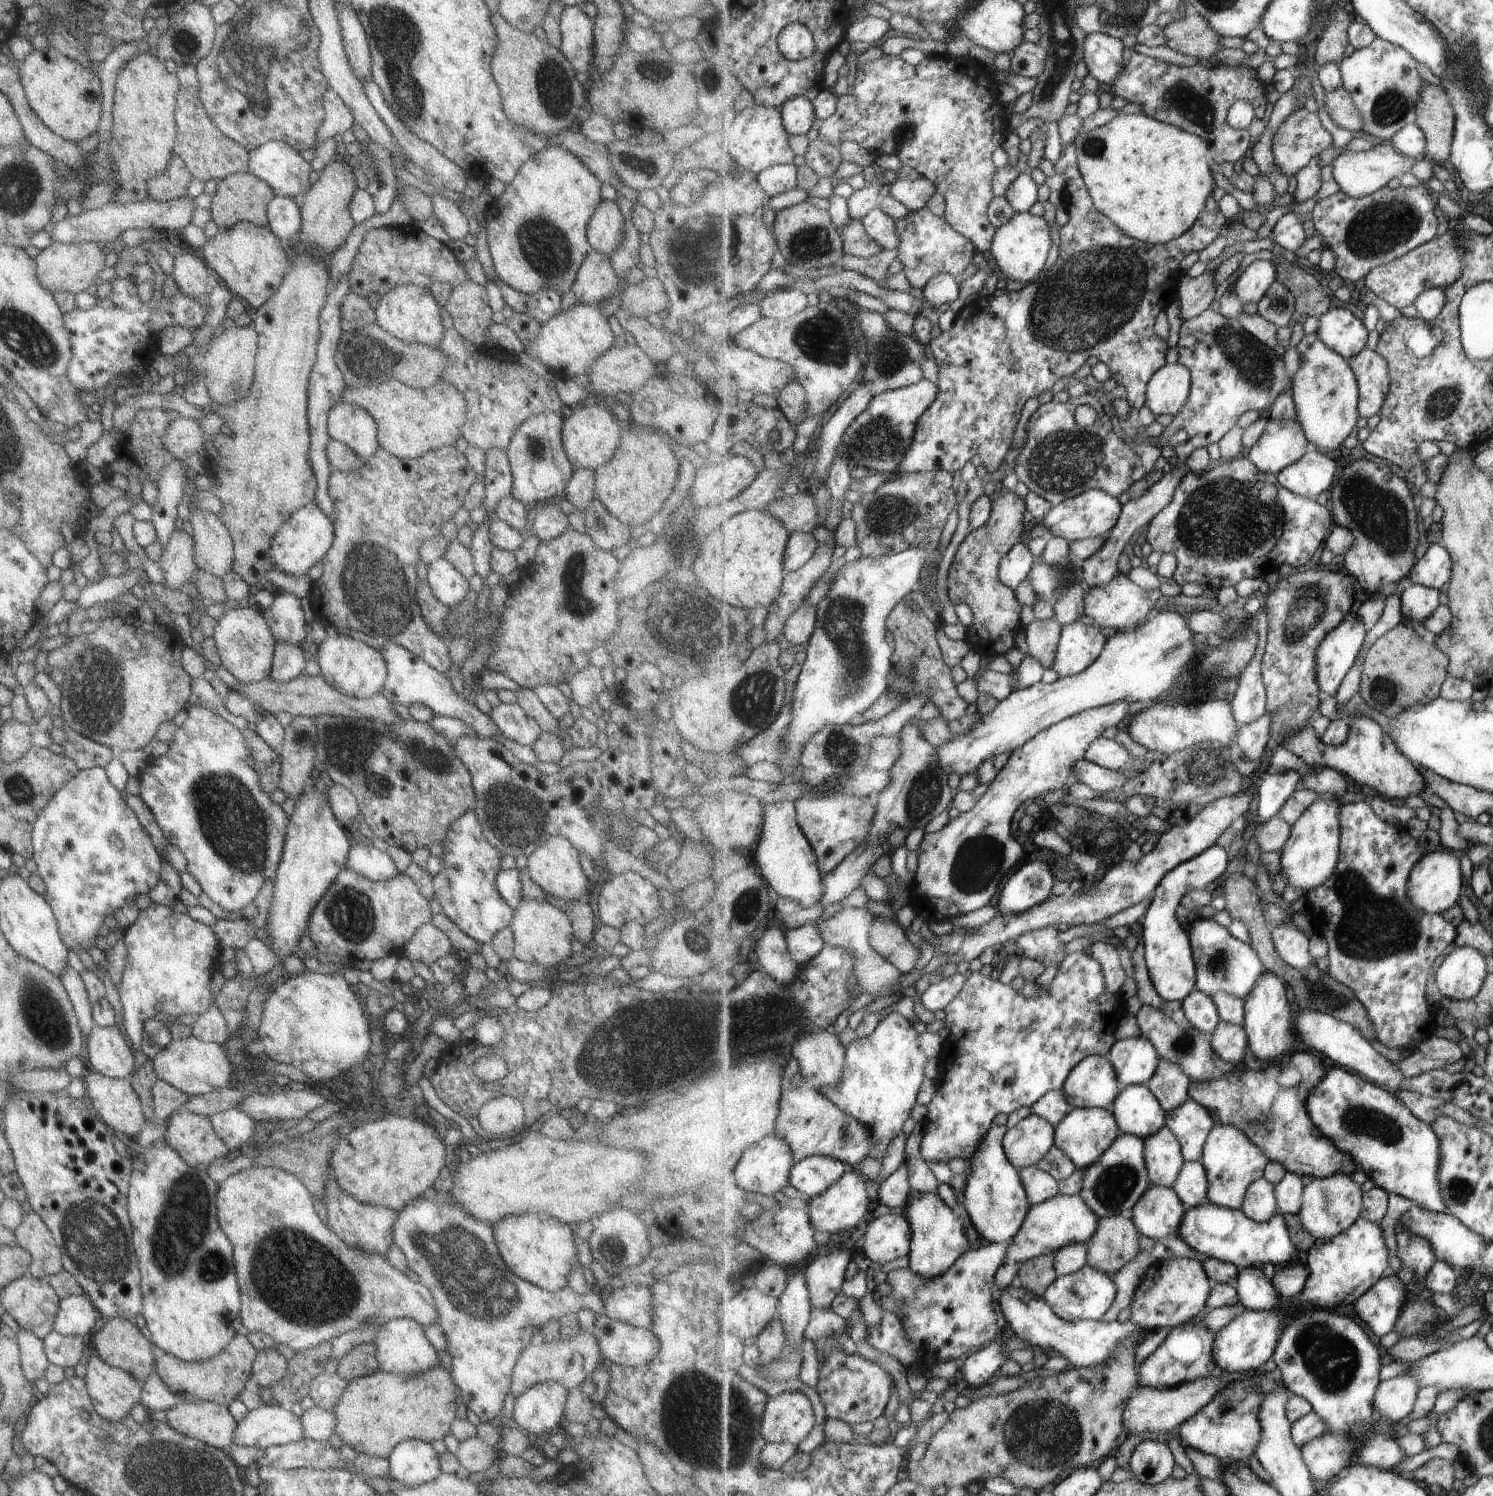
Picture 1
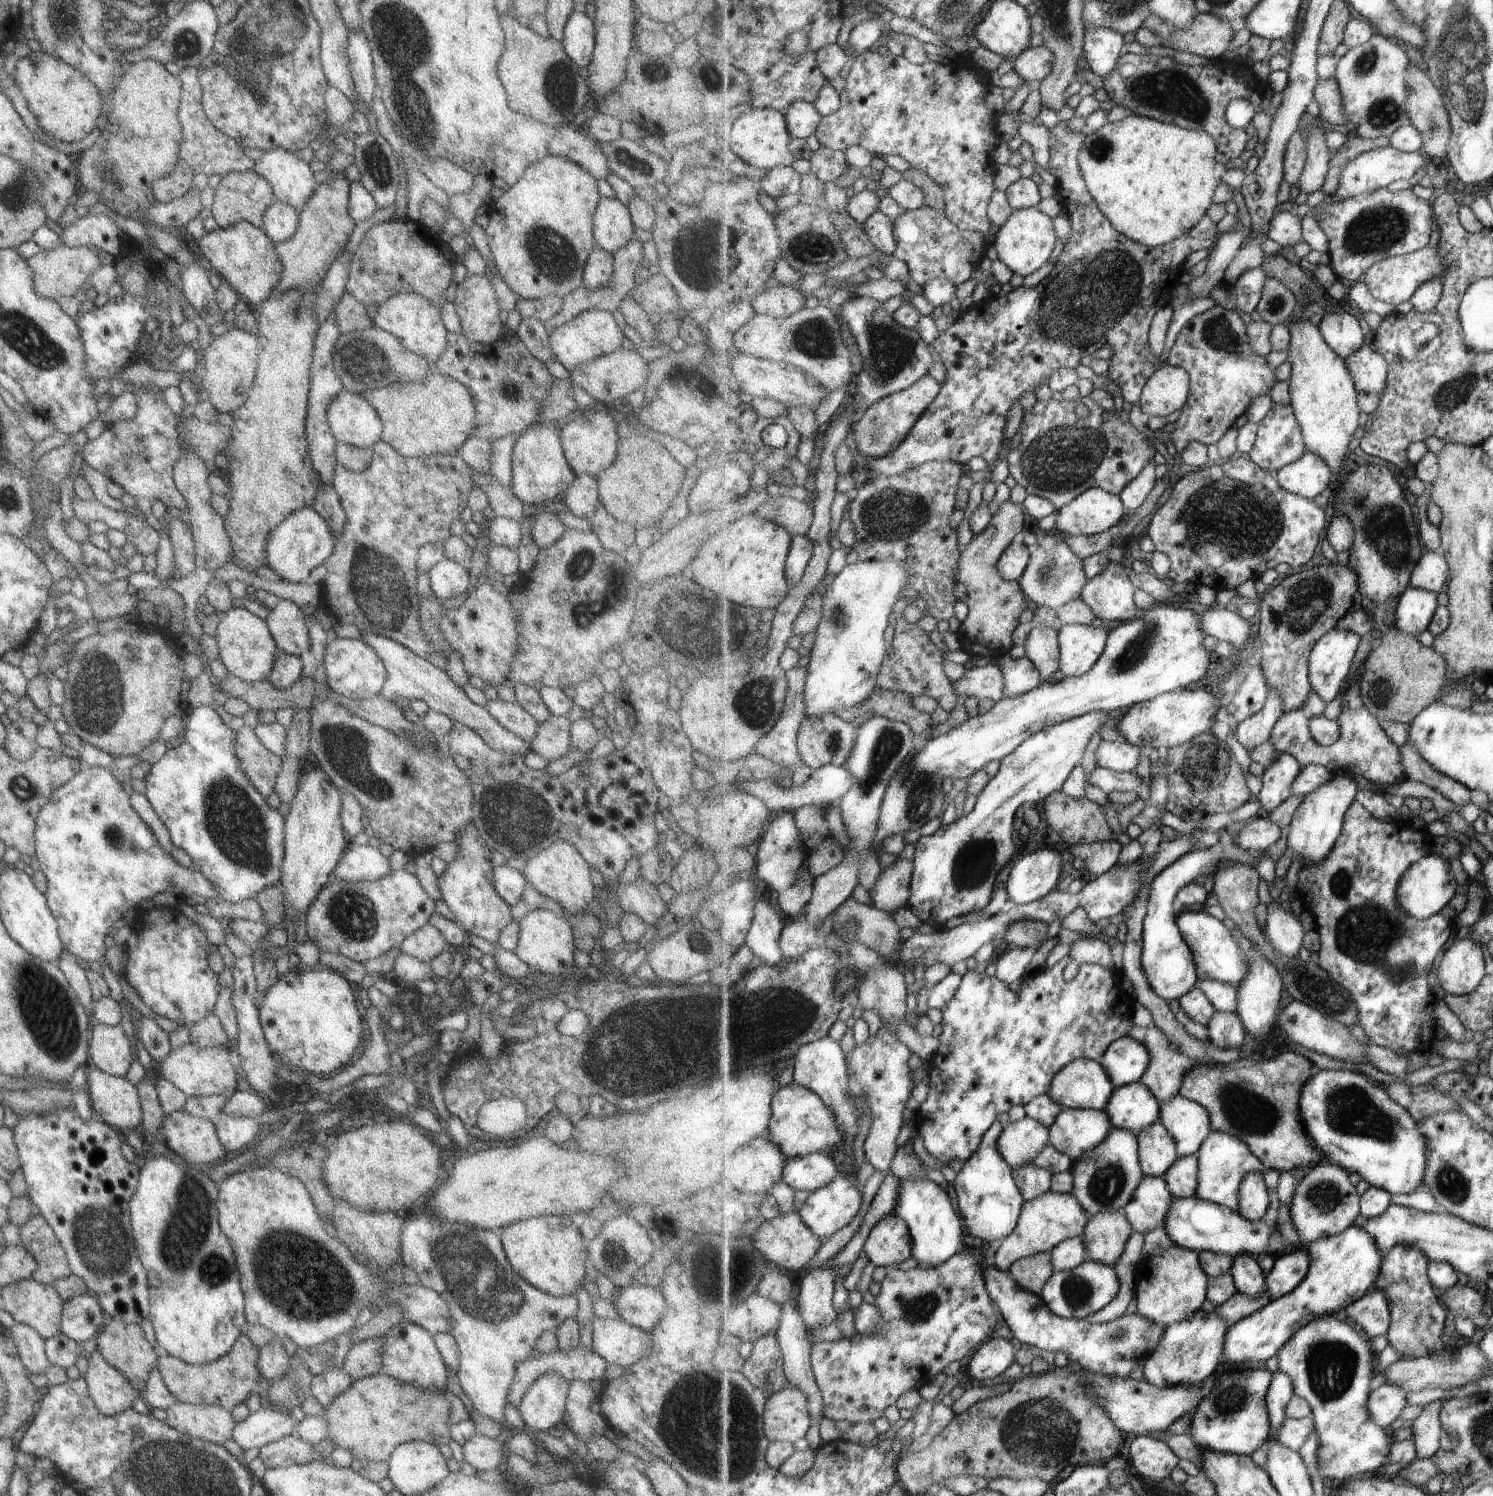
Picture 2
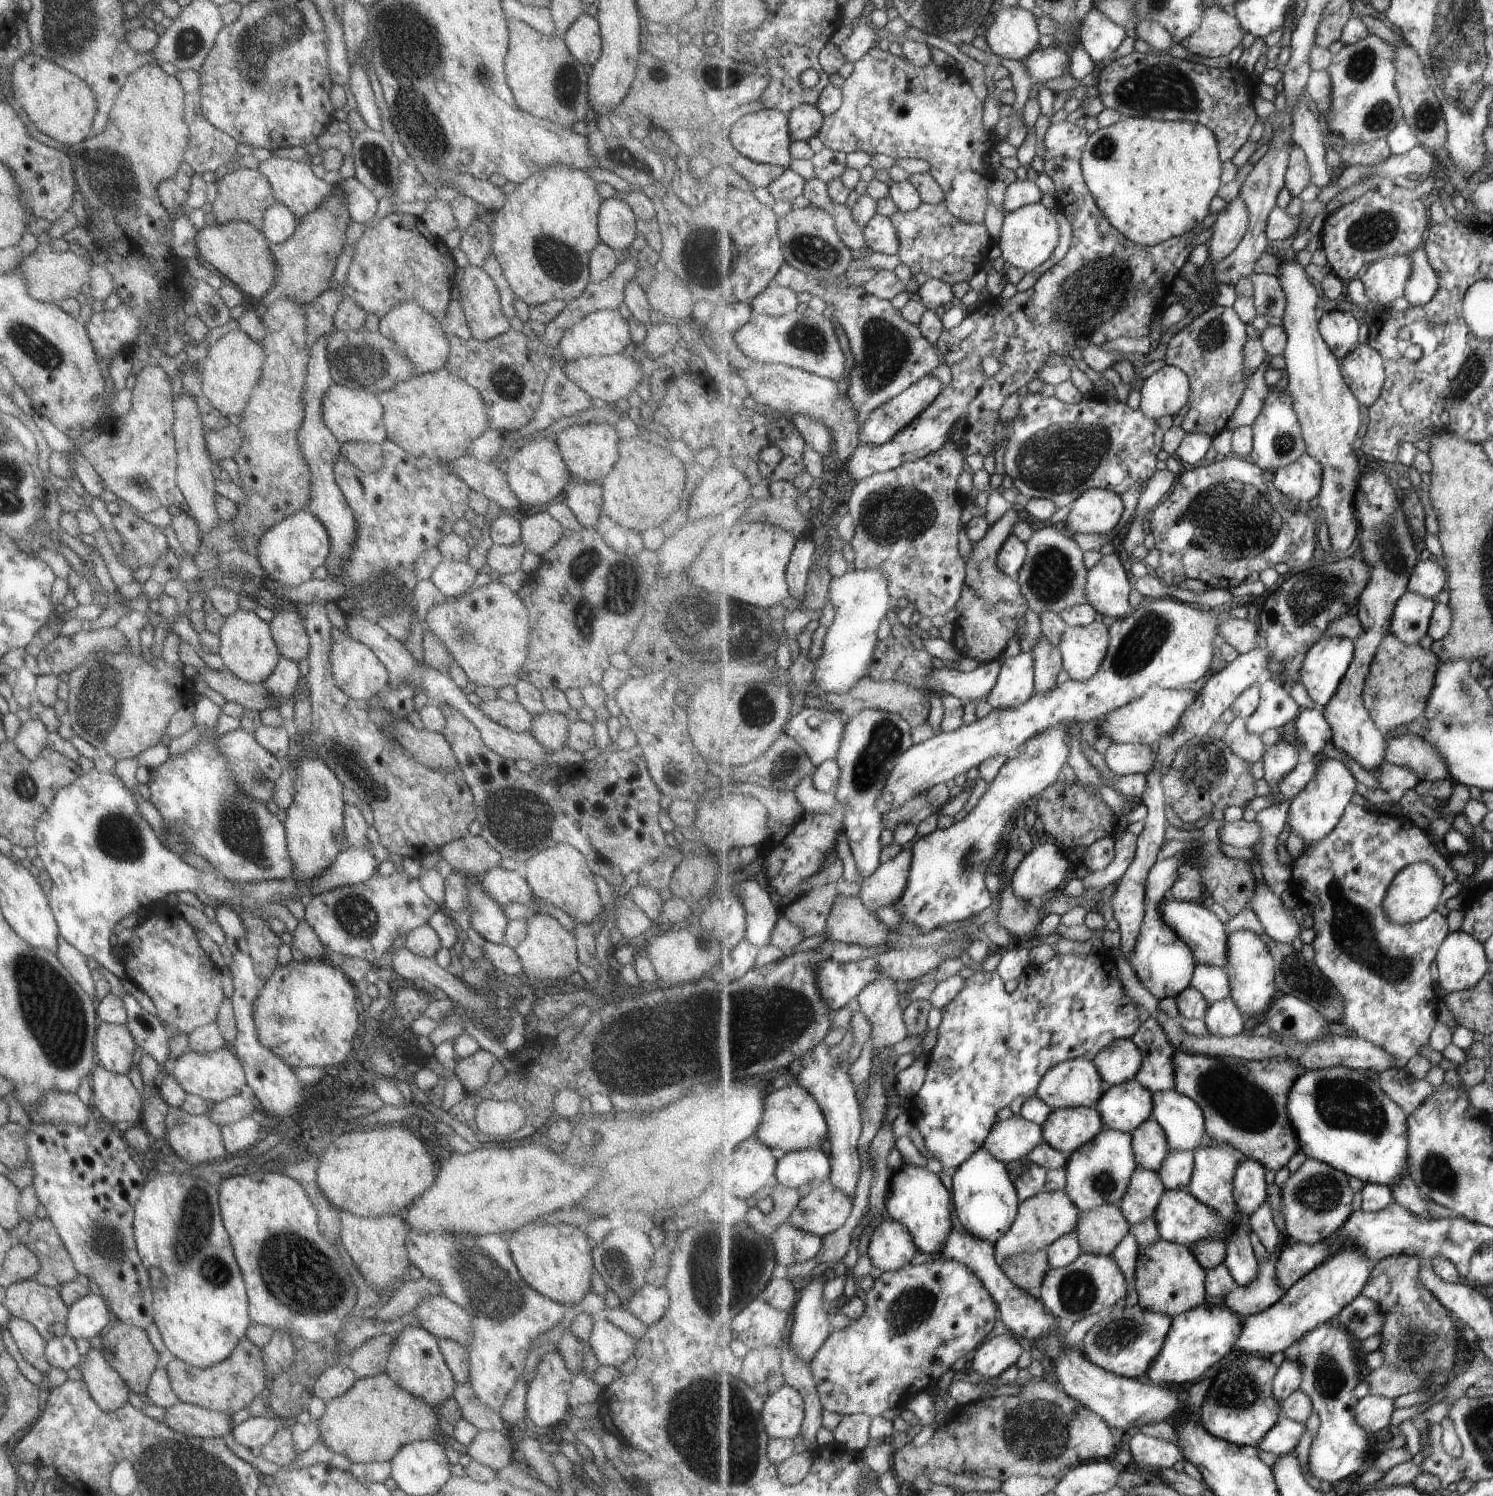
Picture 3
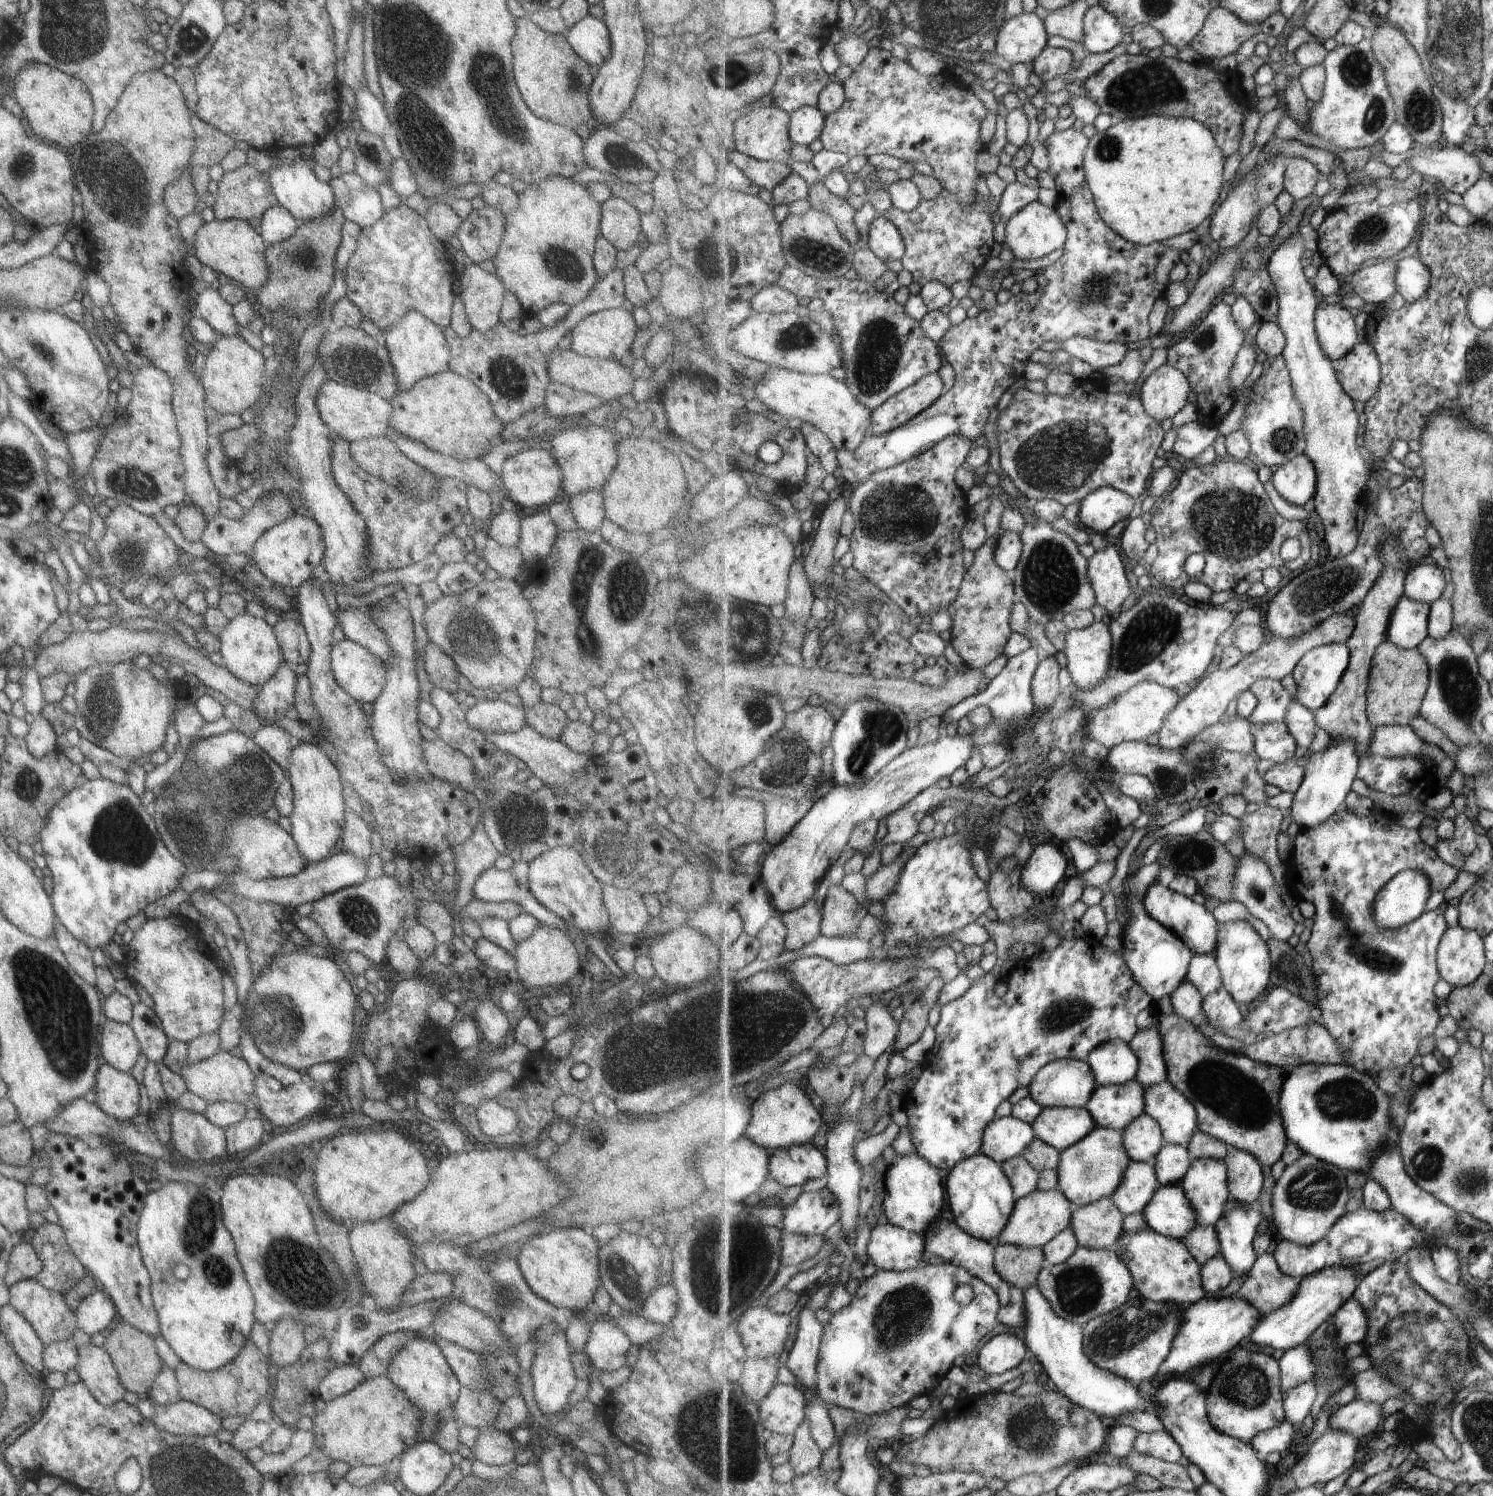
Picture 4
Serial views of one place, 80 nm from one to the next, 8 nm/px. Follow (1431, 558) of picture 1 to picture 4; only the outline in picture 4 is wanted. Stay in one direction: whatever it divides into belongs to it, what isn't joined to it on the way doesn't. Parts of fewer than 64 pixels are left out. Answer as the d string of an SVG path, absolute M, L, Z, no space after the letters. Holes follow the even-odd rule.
M1417 565L1409 570L1404 586L1404 596L1411 600L1431 604L1443 596L1448 572L1438 565Z

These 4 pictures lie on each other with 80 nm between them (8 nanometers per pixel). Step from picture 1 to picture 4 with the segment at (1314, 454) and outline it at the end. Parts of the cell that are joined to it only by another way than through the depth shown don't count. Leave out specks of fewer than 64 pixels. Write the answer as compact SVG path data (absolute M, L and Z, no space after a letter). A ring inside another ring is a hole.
M1305 454L1290 460L1272 473L1275 490L1295 506L1305 506L1316 495L1318 472L1316 464Z

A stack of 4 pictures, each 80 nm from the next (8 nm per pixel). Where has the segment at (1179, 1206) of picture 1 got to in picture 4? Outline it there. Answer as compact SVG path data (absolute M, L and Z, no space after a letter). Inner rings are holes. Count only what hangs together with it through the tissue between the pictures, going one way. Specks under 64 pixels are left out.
M1133 1161L1112 1199L1125 1215L1133 1212L1142 1214L1160 1186L1154 1163Z

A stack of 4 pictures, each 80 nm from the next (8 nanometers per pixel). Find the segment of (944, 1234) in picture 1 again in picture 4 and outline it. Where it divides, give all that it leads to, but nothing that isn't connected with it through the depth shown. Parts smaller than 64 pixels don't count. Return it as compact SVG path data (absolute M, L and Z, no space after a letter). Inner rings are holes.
M918 1152L912 1155L895 1155L885 1170L883 1185L883 1220L923 1236L938 1223L945 1200L948 1199L946 1184L941 1180L937 1167Z

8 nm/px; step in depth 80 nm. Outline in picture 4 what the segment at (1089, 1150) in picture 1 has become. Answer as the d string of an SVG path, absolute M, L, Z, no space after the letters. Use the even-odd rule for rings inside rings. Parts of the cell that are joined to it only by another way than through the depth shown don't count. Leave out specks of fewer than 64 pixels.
M1084 1106L1044 1108L1032 1125L1037 1137L1061 1151L1072 1147L1097 1127Z

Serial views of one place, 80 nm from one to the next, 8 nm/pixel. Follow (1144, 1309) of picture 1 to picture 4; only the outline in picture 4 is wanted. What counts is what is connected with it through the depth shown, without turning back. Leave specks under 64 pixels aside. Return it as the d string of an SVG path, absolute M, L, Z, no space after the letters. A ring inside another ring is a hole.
M1147 1226L1137 1232L1125 1231L1115 1246L1122 1247L1120 1259L1132 1272L1140 1297L1183 1308L1205 1298L1200 1261L1183 1241L1165 1236Z

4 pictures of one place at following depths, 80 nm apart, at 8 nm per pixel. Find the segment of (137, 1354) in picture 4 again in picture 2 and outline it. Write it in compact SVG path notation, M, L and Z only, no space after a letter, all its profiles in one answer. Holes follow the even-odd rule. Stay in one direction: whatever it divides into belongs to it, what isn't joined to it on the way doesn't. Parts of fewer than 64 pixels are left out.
M107 1318L103 1330L93 1338L97 1340L96 1349L105 1362L115 1370L122 1372L134 1388L140 1391L144 1387L149 1371L152 1370L158 1359L155 1348L145 1338L141 1327L136 1324L125 1324L121 1319Z

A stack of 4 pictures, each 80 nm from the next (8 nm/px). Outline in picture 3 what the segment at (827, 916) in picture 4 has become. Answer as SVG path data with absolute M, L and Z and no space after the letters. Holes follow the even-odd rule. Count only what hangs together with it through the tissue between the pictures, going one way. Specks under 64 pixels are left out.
M857 895L837 897L827 924L826 936L829 939L861 946L889 943L887 936L891 931L877 920L874 912Z

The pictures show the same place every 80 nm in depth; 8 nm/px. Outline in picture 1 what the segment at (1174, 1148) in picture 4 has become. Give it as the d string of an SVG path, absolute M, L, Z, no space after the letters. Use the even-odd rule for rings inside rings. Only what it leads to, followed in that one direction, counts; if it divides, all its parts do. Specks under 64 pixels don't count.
M1201 1160L1187 1161L1172 1187L1187 1207L1209 1203L1209 1179Z

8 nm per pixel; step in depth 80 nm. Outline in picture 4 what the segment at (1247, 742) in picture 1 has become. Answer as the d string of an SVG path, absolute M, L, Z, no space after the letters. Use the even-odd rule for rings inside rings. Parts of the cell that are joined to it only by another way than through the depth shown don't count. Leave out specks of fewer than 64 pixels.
M1257 679L1250 688L1257 698L1259 704L1253 711L1250 719L1254 723L1266 725L1283 721L1286 717L1289 705L1294 698L1289 694L1289 690L1277 679Z

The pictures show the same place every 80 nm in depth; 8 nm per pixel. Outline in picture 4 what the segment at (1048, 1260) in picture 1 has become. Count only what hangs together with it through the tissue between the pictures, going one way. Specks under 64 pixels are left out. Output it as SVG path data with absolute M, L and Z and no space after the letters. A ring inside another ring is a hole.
M998 1239L994 1243L997 1272L1009 1284L1018 1286L1022 1291L1037 1284L1038 1276L1045 1268L1042 1247L1016 1247L1014 1244L999 1243Z

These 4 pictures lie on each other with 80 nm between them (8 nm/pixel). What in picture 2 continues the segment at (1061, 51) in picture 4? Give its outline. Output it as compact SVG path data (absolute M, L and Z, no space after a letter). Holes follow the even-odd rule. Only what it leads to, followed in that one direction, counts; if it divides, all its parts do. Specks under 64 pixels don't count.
M1047 45L1029 47L1015 60L1015 71L1020 78L1035 86L1041 84L1051 74L1056 56Z

